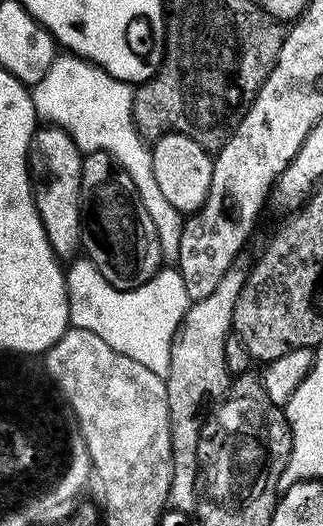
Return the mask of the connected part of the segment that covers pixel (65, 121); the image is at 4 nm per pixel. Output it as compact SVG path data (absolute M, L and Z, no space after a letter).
M60 54L53 60L50 70L46 70L42 82L31 85L30 91L37 117L45 125L65 131L82 153L108 152L124 167L146 205L146 214L150 214L150 218L157 222L181 219L181 212L170 206L170 201L158 187L158 181L154 178L152 149L136 129L132 113L133 85L114 78L81 56Z

